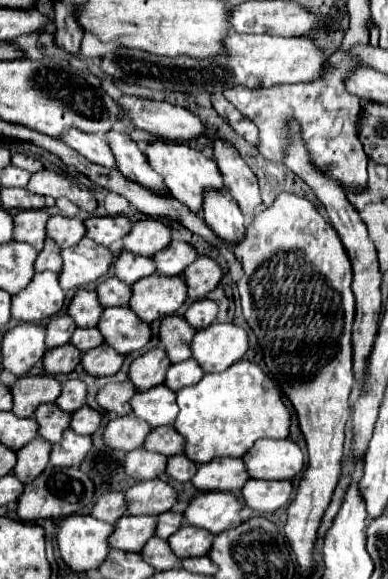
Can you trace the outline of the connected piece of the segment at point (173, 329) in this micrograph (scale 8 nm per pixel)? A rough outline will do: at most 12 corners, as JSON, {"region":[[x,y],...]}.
{"region":[[184,317],[160,321],[160,345],[172,363],[190,359],[188,343],[196,333]]}

